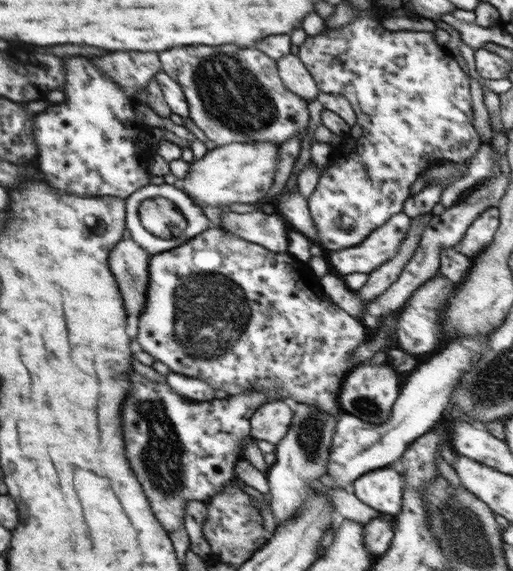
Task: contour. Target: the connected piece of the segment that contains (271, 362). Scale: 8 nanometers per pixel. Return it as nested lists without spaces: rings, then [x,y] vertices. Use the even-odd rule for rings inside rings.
[[[211,227],[181,246],[150,257],[148,269],[150,277],[146,303],[138,316],[136,340],[143,351],[151,355],[153,359],[169,366],[169,371],[173,371],[173,373],[201,379],[205,383],[209,383],[214,390],[221,390],[228,396],[249,391],[261,391],[272,394],[272,396],[280,396],[281,399],[293,398],[297,402],[313,405],[315,409],[333,415],[333,417],[341,416],[342,411],[338,403],[339,389],[341,389],[341,383],[343,383],[345,375],[353,367],[353,364],[351,364],[353,351],[355,351],[355,348],[363,346],[368,338],[367,328],[360,324],[358,320],[355,320],[355,317],[352,317],[346,310],[336,305],[324,293],[321,278],[306,263],[289,252],[267,250],[263,246],[247,242],[231,233],[224,233]]]

